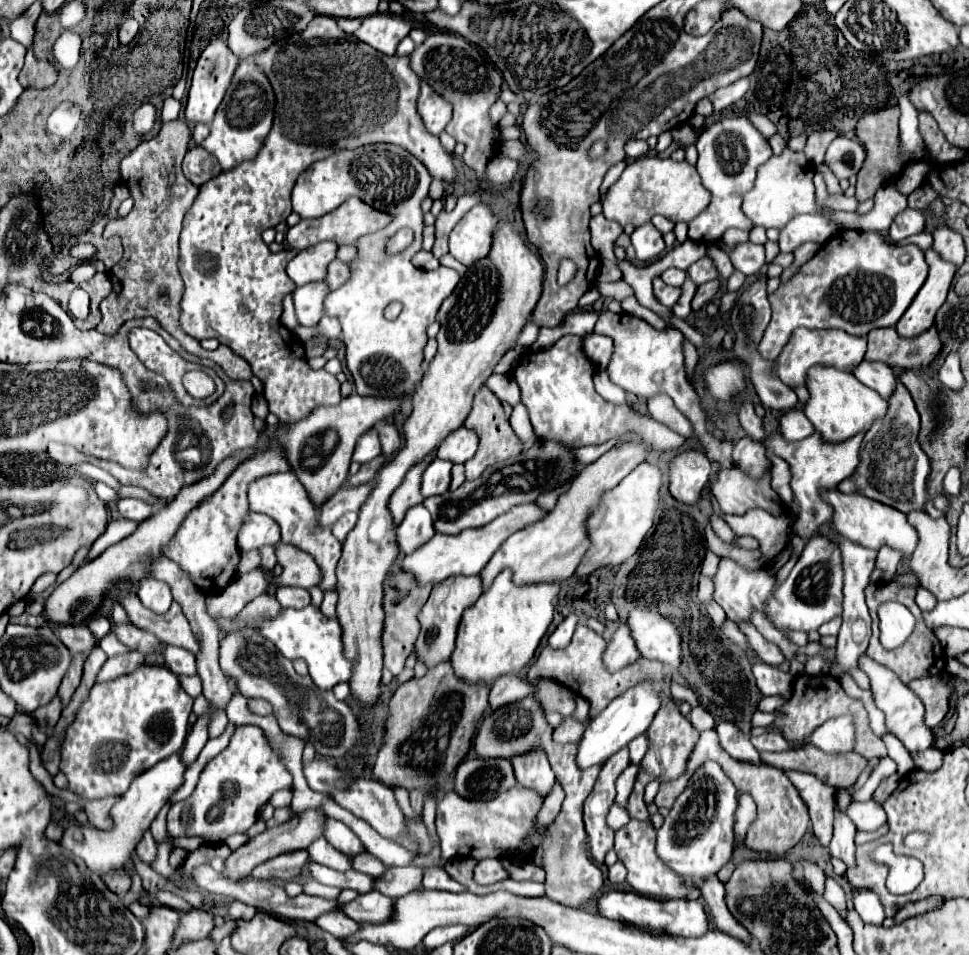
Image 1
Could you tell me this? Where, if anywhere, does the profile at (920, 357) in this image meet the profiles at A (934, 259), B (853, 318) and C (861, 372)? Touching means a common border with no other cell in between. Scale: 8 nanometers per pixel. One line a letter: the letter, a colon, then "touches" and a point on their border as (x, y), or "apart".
A: touches (911, 337)
B: touches (878, 328)
C: touches (879, 361)

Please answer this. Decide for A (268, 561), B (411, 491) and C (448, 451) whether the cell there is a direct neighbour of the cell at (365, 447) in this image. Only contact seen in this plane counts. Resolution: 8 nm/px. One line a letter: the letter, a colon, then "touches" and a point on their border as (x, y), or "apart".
A: apart
B: apart
C: apart

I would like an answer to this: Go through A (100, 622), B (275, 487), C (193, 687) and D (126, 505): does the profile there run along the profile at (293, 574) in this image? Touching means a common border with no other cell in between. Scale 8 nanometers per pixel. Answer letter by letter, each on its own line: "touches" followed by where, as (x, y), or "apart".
A: apart
B: touches (309, 554)
C: apart
D: apart

